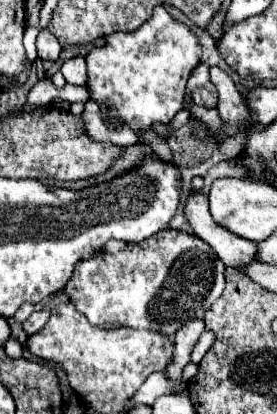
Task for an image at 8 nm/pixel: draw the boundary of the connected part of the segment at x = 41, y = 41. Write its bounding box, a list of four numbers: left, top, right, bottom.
[36,31,62,61]

